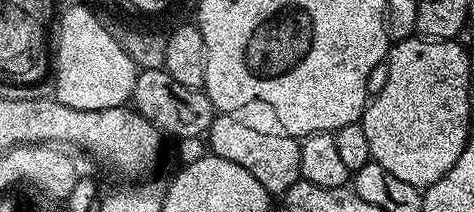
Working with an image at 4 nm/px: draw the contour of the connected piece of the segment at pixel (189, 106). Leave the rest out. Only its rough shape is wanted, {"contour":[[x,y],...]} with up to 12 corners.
{"contour":[[140,69],[130,101],[160,134],[206,135],[216,108],[164,69]]}

